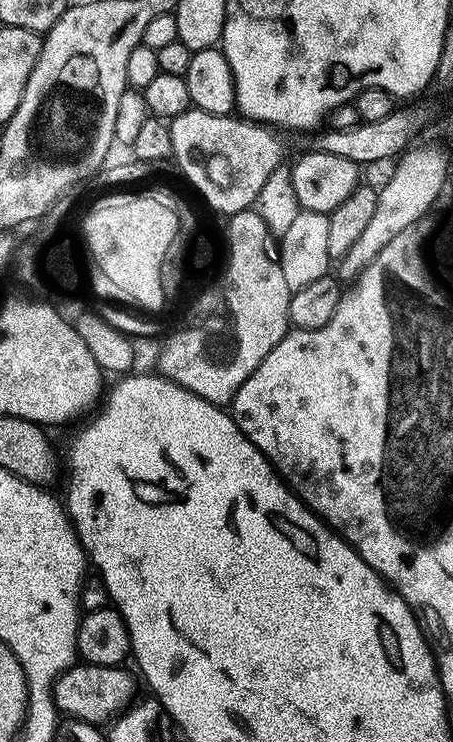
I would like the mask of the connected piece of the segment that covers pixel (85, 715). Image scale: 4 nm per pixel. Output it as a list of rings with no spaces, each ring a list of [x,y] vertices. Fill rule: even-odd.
[[[83,662],[73,664],[59,676],[52,687],[52,700],[56,704],[57,713],[97,726],[104,726],[115,720],[125,708],[137,699],[137,677],[135,675],[132,677],[126,669],[127,667],[124,666],[111,668]]]

